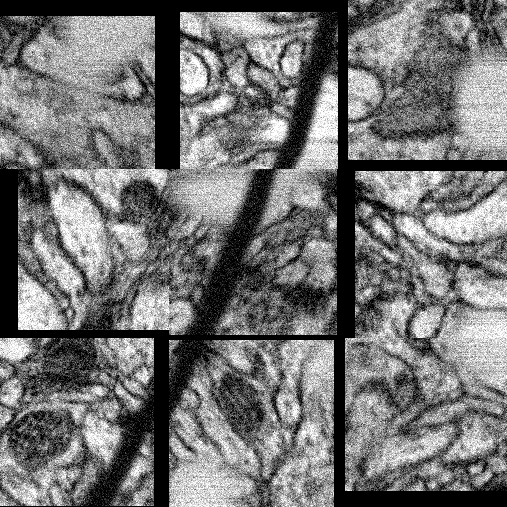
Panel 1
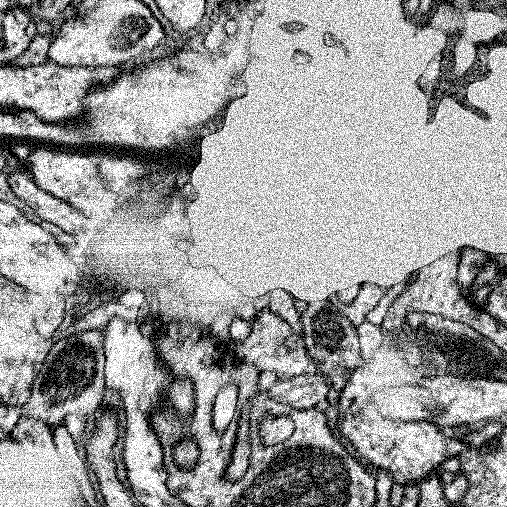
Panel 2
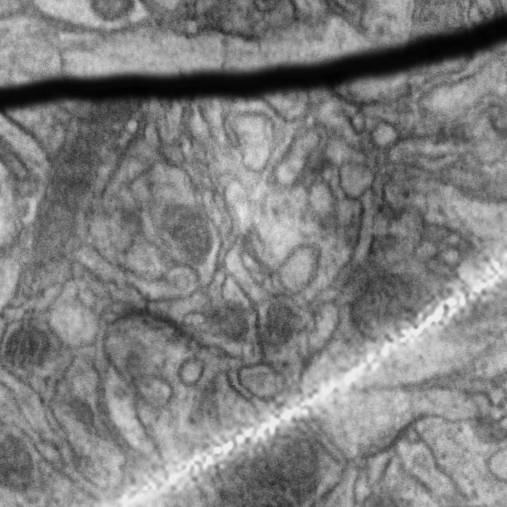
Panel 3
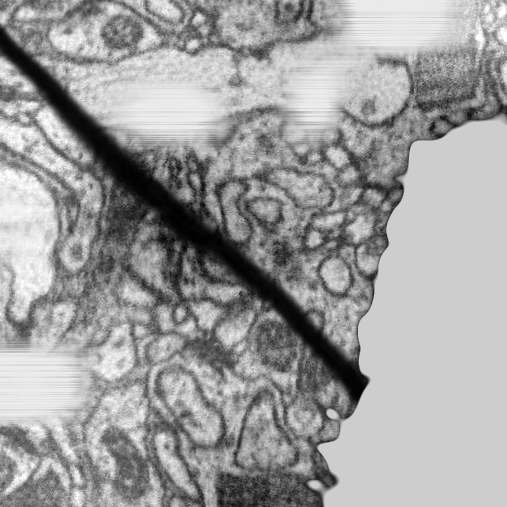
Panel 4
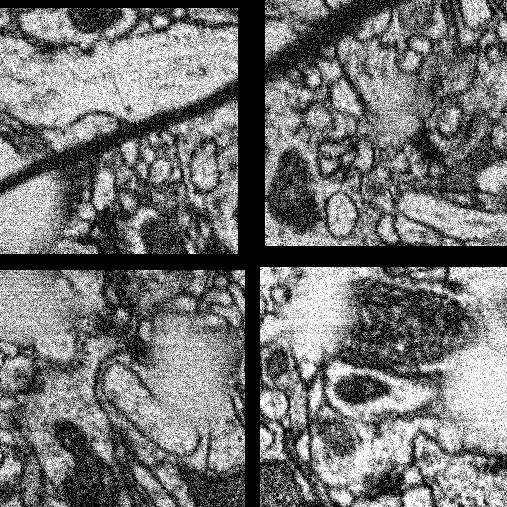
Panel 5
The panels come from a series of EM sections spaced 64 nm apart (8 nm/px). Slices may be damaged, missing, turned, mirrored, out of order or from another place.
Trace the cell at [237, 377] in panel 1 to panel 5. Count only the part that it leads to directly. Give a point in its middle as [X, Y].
[277, 366]

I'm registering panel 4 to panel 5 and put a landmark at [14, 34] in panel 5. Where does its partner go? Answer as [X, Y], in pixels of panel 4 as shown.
[45, 54]

